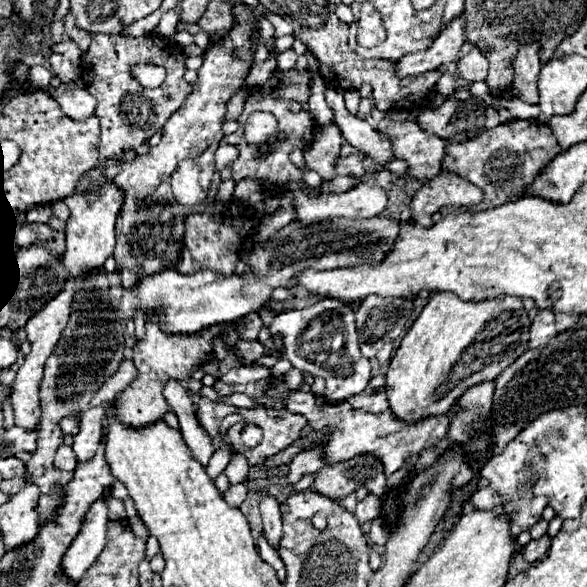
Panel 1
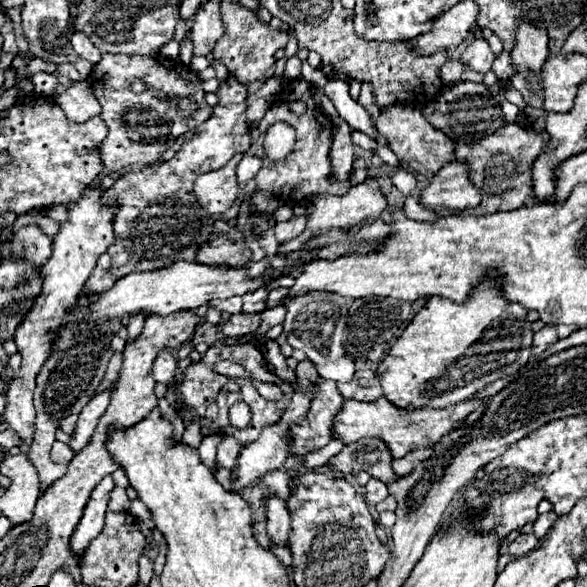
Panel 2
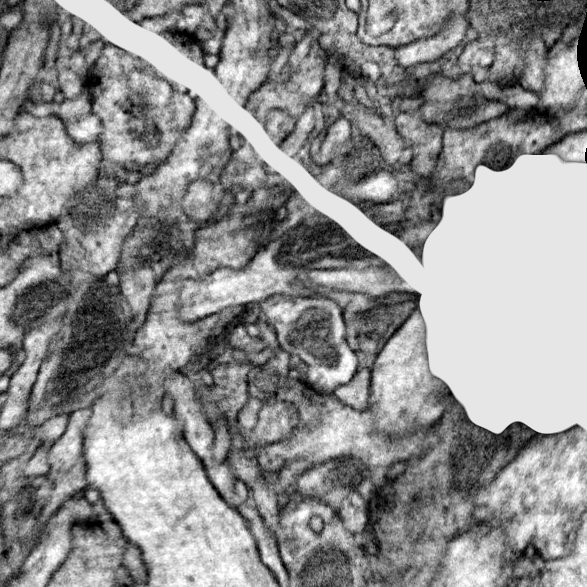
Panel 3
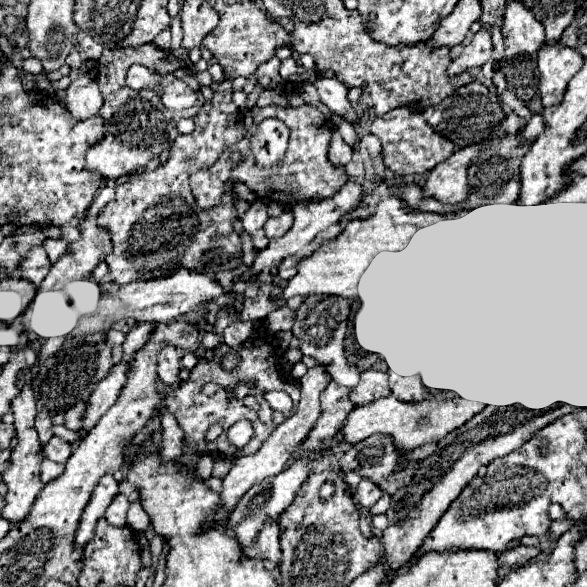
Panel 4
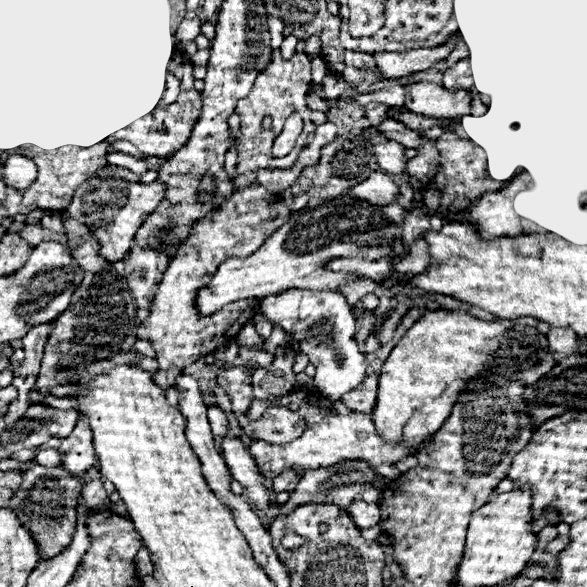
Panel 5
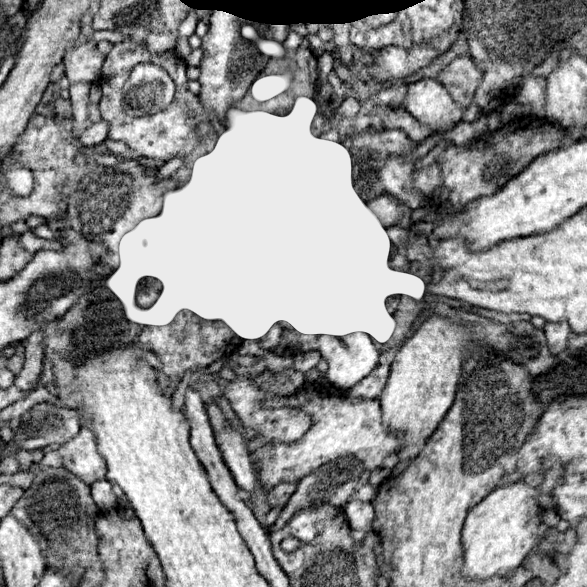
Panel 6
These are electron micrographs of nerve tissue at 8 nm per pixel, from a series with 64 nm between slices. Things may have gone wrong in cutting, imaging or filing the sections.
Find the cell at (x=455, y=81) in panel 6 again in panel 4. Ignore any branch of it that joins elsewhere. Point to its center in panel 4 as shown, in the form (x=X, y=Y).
(x=475, y=55)

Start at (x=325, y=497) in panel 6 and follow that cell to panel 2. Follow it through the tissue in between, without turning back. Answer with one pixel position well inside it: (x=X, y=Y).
(x=372, y=456)

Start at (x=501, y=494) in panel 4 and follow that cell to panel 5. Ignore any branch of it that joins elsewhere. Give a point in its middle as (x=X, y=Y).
(x=570, y=461)

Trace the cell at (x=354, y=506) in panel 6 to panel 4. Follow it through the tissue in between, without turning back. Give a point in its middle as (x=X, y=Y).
(x=368, y=494)

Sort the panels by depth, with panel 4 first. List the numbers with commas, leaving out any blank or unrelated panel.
4, 2, 1, 3, 5, 6

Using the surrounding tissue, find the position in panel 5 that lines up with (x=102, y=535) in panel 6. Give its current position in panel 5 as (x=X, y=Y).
(x=91, y=533)

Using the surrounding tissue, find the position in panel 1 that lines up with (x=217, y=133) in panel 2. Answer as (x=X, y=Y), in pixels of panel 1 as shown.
(x=197, y=117)

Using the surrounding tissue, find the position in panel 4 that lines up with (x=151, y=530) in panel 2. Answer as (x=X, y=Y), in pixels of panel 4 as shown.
(x=147, y=539)

